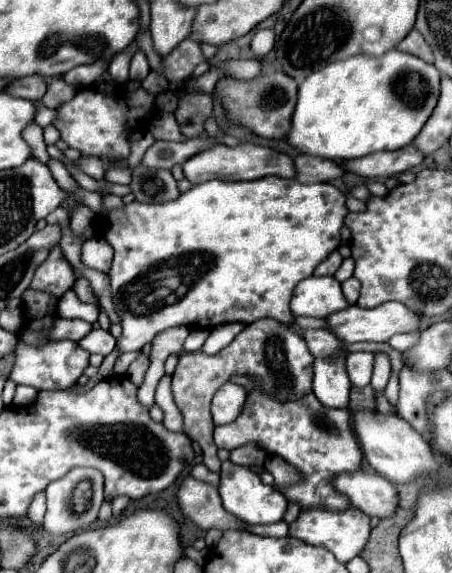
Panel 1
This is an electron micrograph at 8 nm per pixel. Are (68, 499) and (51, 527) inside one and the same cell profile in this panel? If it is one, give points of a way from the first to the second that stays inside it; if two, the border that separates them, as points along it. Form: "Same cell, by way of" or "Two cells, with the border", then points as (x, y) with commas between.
Same cell, by way of (65, 514)

